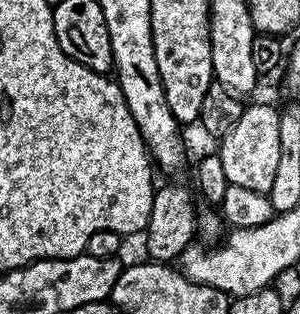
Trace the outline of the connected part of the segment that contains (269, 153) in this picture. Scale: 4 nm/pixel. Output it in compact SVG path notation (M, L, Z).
M247 104L236 127L232 127L232 131L228 131L226 136L221 138L219 145L222 146L216 149L216 155L220 163L224 163L224 175L230 185L270 194L280 160L279 110L274 110L270 105Z

